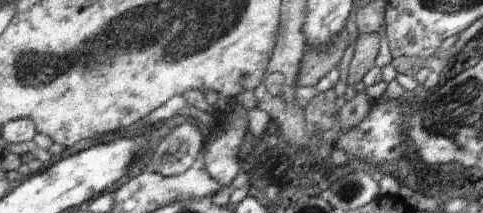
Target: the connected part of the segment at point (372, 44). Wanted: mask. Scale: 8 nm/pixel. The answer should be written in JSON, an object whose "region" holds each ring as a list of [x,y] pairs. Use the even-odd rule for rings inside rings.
{"region":[[[359,34],[357,42],[355,42],[355,52],[353,58],[349,62],[349,70],[347,70],[347,82],[341,86],[349,86],[349,84],[357,84],[361,82],[361,78],[373,68],[373,60],[377,56],[379,50],[379,38],[377,34]]]}

